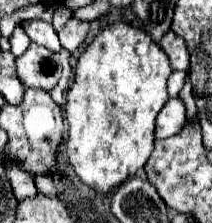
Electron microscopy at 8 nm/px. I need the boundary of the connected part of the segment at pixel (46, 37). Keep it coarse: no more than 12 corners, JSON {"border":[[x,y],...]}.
{"border":[[26,21],[24,31],[34,43],[62,49],[52,23]]}

